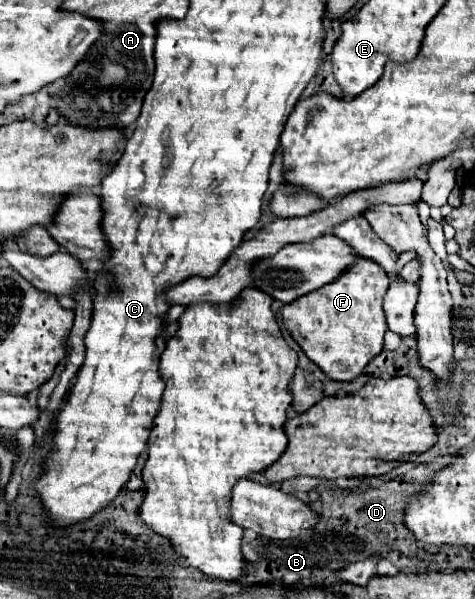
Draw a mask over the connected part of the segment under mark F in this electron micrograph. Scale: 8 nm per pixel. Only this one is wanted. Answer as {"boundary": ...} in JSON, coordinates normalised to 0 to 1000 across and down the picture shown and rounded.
{"boundary":[[[756,431],[743,447],[735,447],[722,461],[714,461],[705,471],[659,484],[655,491],[592,511],[592,528],[600,548],[613,554],[621,571],[638,581],[651,601],[659,601],[697,634],[709,638],[739,638],[752,628],[764,624],[768,611],[806,584],[806,561],[815,554],[815,538],[806,524],[806,494],[819,477],[819,461],[811,451],[802,451],[798,441]]]}

